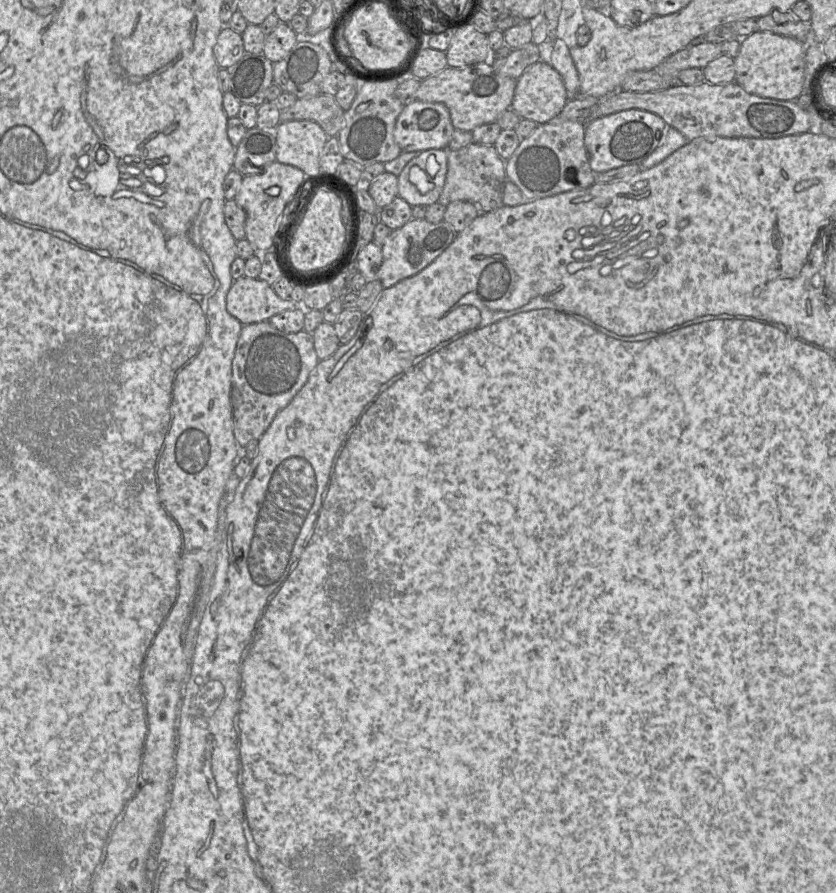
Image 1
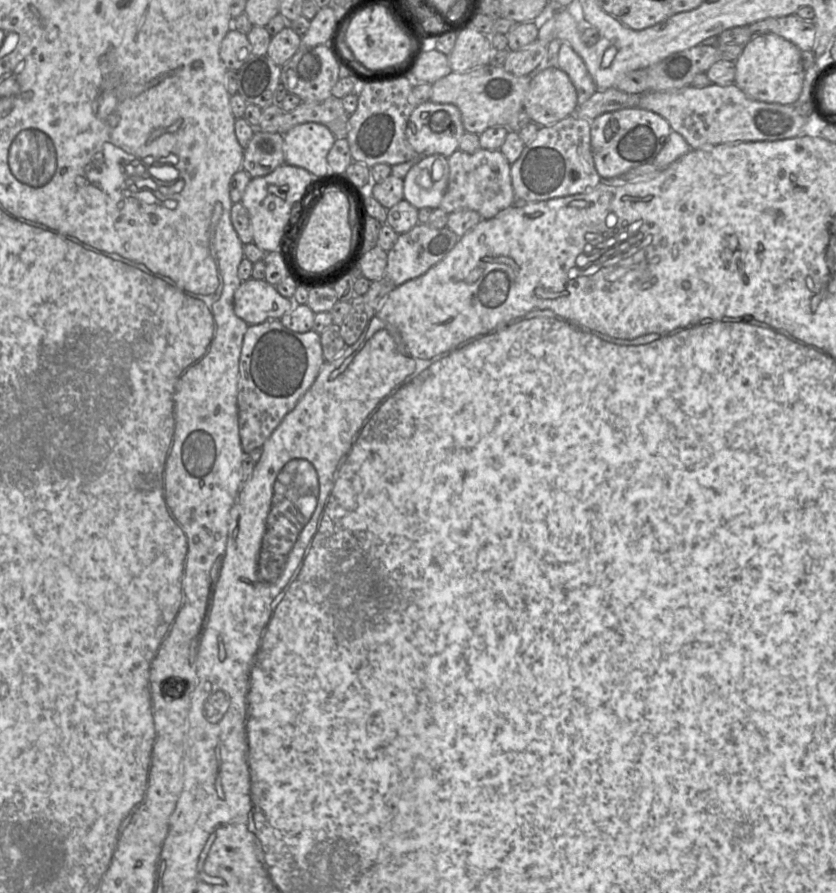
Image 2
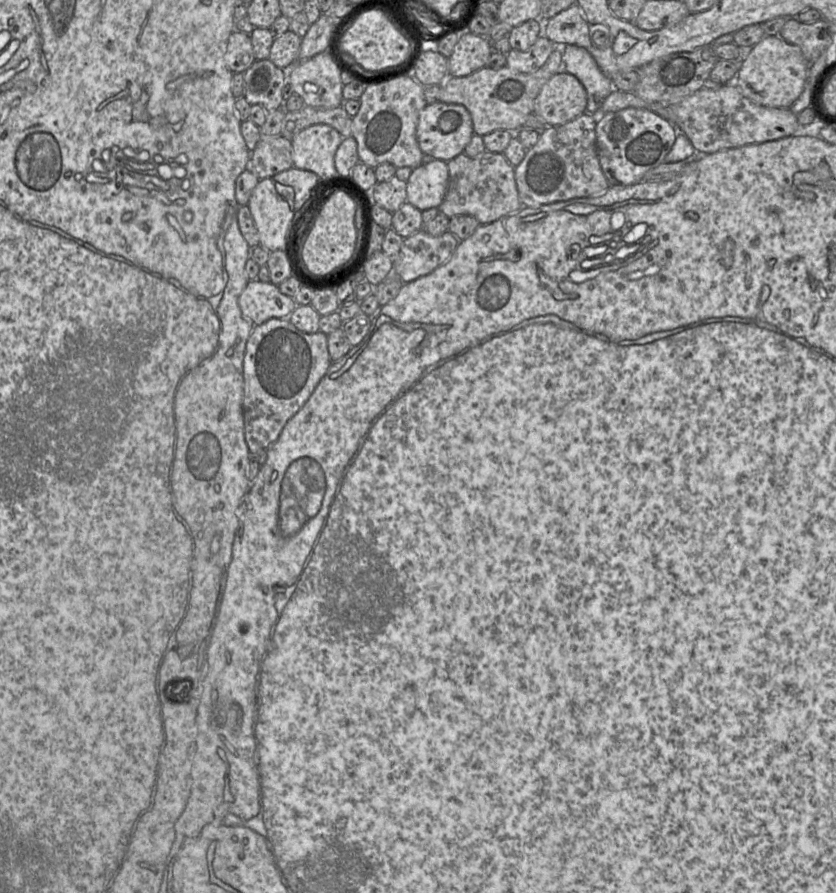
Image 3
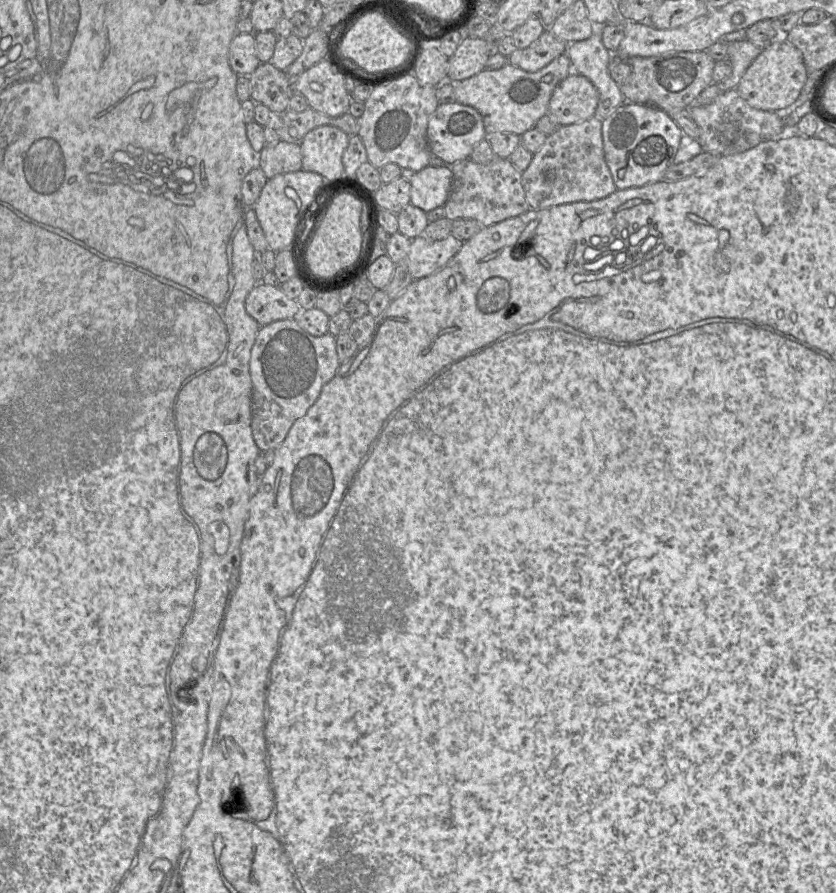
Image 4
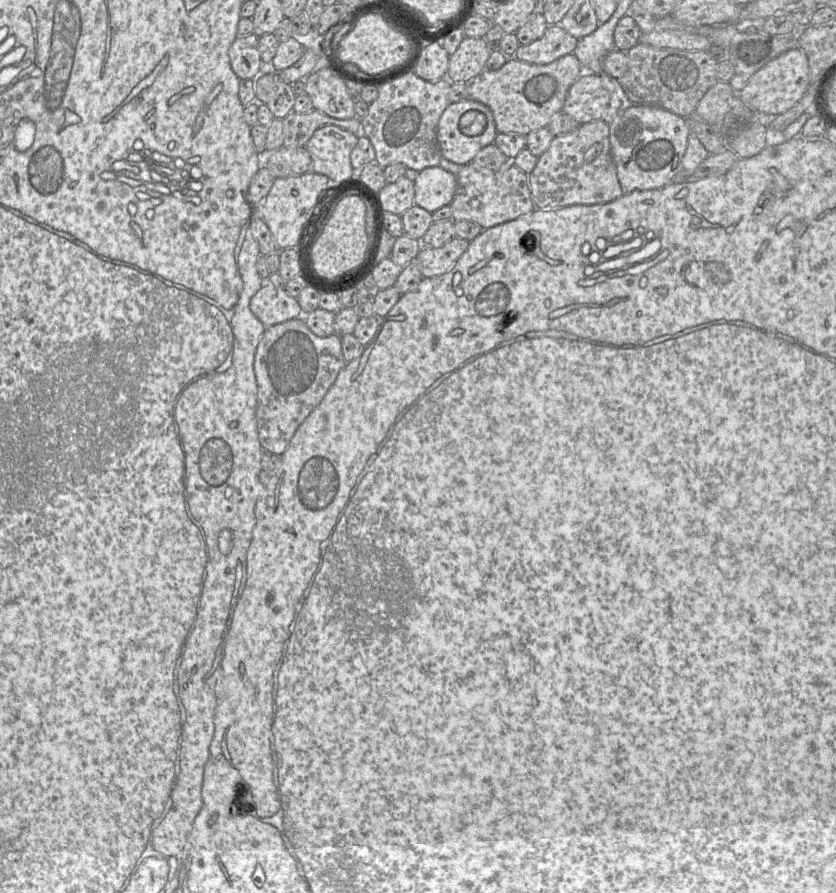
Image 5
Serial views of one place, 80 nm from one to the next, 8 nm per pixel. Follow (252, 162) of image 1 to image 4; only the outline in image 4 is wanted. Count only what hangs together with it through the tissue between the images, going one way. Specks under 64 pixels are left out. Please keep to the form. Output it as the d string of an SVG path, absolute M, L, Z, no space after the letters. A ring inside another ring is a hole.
M277 141L266 145L258 154L258 167L268 179L283 173L296 172L302 169L300 143Z

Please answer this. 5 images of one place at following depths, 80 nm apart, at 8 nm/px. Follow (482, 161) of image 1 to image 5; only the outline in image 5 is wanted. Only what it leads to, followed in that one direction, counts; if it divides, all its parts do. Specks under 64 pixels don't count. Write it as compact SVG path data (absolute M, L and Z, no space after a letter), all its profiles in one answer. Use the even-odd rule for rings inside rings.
M512 161L498 171L475 168L471 163L466 164L458 172L456 181L456 191L450 203L451 219L455 222L473 222L484 230L528 215L535 210L528 174L517 168Z

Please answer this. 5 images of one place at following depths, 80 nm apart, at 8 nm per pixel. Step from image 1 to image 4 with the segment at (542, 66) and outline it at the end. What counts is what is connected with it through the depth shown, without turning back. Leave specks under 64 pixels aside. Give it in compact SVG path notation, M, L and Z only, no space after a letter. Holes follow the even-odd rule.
M572 73L554 89L548 104L548 114L560 125L575 124L594 117L598 91L592 82Z

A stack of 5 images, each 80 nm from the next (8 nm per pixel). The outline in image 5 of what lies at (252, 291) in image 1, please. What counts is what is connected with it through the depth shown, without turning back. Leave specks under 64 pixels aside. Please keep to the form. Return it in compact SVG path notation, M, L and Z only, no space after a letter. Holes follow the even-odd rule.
M266 282L252 296L249 306L266 328L302 315L296 298L288 295L283 288L275 288L271 283Z

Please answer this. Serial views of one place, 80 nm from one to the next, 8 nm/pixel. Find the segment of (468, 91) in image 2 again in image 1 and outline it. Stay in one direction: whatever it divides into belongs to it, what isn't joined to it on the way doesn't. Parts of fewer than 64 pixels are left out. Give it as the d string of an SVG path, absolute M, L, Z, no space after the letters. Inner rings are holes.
M490 60L468 67L447 66L439 73L420 80L415 99L444 104L449 111L454 129L471 132L481 125L496 123L499 116L511 107L516 80L497 74Z

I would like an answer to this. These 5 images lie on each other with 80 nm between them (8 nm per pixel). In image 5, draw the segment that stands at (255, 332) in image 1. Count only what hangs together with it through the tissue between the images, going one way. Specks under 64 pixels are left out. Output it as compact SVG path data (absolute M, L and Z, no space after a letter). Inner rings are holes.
M303 317L265 329L255 352L257 384L256 424L262 451L282 455L295 432L320 404L340 371L345 367L341 338L315 335Z

